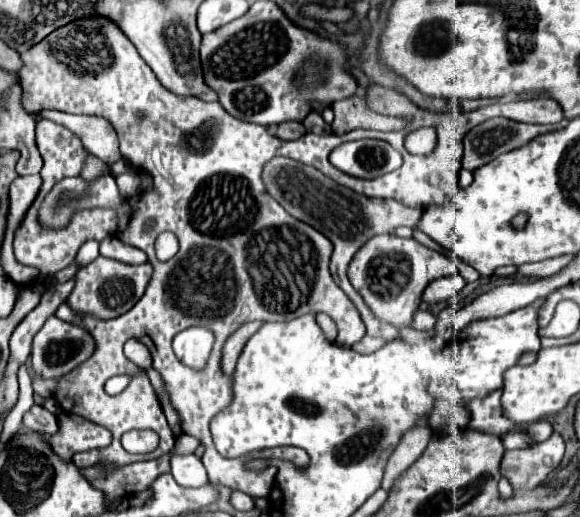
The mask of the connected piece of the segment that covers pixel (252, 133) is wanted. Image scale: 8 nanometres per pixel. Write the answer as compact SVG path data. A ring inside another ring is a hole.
M85 18L79 22L69 24L67 28L59 28L57 32L49 34L45 40L41 40L37 46L33 46L29 52L25 52L23 56L23 68L17 72L19 80L23 82L23 90L27 92L23 98L23 106L29 110L43 110L43 108L59 108L61 112L71 112L71 114L87 114L87 116L103 116L107 118L119 138L121 144L121 154L139 170L151 172L155 178L155 188L151 192L139 192L131 198L123 198L117 190L115 178L107 174L107 164L101 162L95 156L87 158L87 166L83 168L83 178L85 180L95 180L97 182L85 182L83 178L65 178L63 182L59 182L57 186L47 194L45 202L41 206L41 220L49 226L65 226L69 222L69 216L79 208L99 208L99 206L107 206L107 208L115 208L119 214L119 240L125 240L131 246L137 246L139 250L143 250L151 262L151 266L155 268L155 274L151 278L151 284L147 286L145 296L127 312L109 320L101 320L94 317L85 317L83 326L93 334L95 342L97 342L97 350L93 354L91 360L83 362L83 366L77 366L73 372L69 372L67 376L61 378L59 388L57 388L57 400L61 404L61 408L65 412L83 416L95 424L101 424L105 428L109 428L113 432L113 442L109 447L102 449L94 449L86 452L77 453L72 457L72 461L87 468L93 466L97 462L115 462L119 466L125 466L129 462L137 462L137 460L153 460L159 458L163 454L169 454L175 446L175 436L169 428L166 417L158 398L153 396L153 386L144 369L135 366L132 362L123 356L123 344L127 338L137 338L139 342L151 344L151 356L153 356L153 364L155 370L161 374L165 390L169 394L169 400L173 404L173 408L177 410L179 418L181 418L181 428L183 432L197 436L203 444L205 444L205 454L201 456L209 480L217 486L229 486L231 490L239 490L249 494L251 498L267 498L269 490L273 486L275 474L277 474L277 466L267 466L263 470L249 470L247 462L251 458L223 458L211 438L209 432L209 422L215 414L219 414L219 410L225 410L231 404L233 398L233 376L227 376L221 370L221 350L223 344L227 342L227 338L245 322L251 320L267 320L267 322L281 322L281 320L293 320L299 318L303 314L319 314L325 312L329 314L335 324L339 326L339 344L341 346L351 346L357 340L363 338L365 334L365 326L363 320L359 316L359 312L355 310L355 304L347 298L347 294L343 294L343 290L339 290L339 286L333 282L331 272L329 272L329 258L333 252L333 244L321 234L321 232L313 232L313 228L297 218L293 218L291 214L287 214L287 210L283 210L283 206L279 206L273 196L267 194L265 186L263 186L263 166L269 162L269 158L277 158L277 156L287 156L293 160L299 160L303 164L313 164L317 170L321 170L323 174L329 174L331 180L335 182L343 182L349 184L351 190L371 196L371 198L393 198L399 200L407 206L413 208L427 208L431 204L441 204L447 198L451 198L457 192L457 180L459 180L459 170L461 170L461 154L463 154L463 136L479 122L491 118L491 116L503 116L509 118L513 122L525 122L525 124L555 124L561 122L564 118L561 106L557 104L557 100L553 98L533 98L533 100L513 100L513 102L505 102L505 104L493 104L493 106L485 106L477 112L471 114L471 118L467 116L467 122L463 122L463 126L459 126L453 118L439 118L439 114L435 112L427 112L417 108L413 102L409 102L403 94L395 92L395 110L403 110L403 118L409 120L409 126L403 130L403 134L407 136L409 132L423 128L423 126L433 126L437 128L437 146L429 156L413 156L409 152L403 150L403 166L395 172L389 172L381 178L375 180L357 180L351 178L347 174L343 174L341 170L337 170L335 166L329 164L327 156L329 152L347 142L347 140L357 140L357 138L381 138L387 142L387 138L391 138L391 132L377 132L377 130L353 130L349 134L343 136L323 136L323 134L313 134L307 132L297 140L285 142L279 140L277 136L269 136L267 128L257 126L257 124L247 124L243 120L237 120L233 116L229 116L223 106L219 102L201 102L197 98L179 98L175 94L171 94L169 90L165 90L159 80L155 78L153 70L147 66L146 62L141 58L139 52L135 50L135 46L129 42L129 38L109 20L105 18ZM137 112L143 112L145 118L139 122L139 118L135 116ZM433 172L443 172L443 182L433 186L429 182L429 176ZM65 191L71 191L79 194L81 198L75 198L70 202L61 202L61 194ZM153 222L151 228L147 228L147 224ZM161 232L173 232L179 238L179 252L167 260L167 262L159 262L155 256L155 238ZM189 326L207 326L209 330L215 330L215 346L211 350L211 358L207 362L207 368L203 372L191 370L185 364L181 364L171 348L171 340L177 332L189 328ZM115 374L125 374L131 376L131 384L117 396L107 396L103 390L103 384L107 378L115 376ZM127 430L153 430L159 434L159 446L149 452L149 454L129 454L125 452L125 448L121 446L121 434Z

